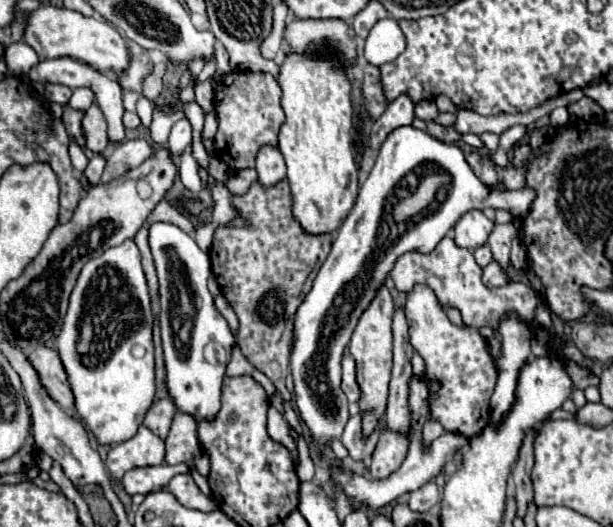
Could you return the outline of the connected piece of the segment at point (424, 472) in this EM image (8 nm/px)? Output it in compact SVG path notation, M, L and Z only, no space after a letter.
M412 375L410 383L408 383L408 405L410 405L410 411L412 411L412 439L410 439L410 447L408 447L408 455L406 455L404 463L388 479L384 479L384 481L368 481L368 479L364 479L360 475L344 471L344 469L332 469L332 483L340 485L344 489L344 493L352 497L356 509L360 509L362 505L380 509L380 507L388 505L390 501L398 499L402 493L418 489L420 485L432 481L444 469L444 465L454 459L454 455L458 453L458 449L462 449L464 445L468 445L468 439L464 435L460 435L460 433L446 433L446 435L434 439L428 447L424 447L424 441L422 441L422 423L424 423L424 417L426 417L426 411L424 411L426 397L428 397L426 383L418 375Z

